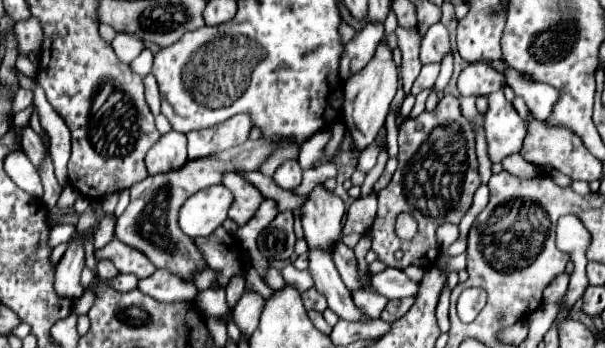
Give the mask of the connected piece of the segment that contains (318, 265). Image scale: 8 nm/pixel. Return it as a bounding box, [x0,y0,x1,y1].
[310,249,370,321]

